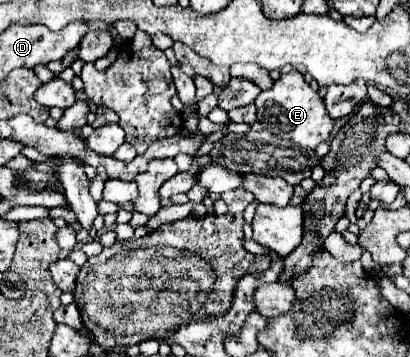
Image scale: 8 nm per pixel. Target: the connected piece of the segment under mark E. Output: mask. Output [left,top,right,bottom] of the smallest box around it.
[255,70,333,150]

